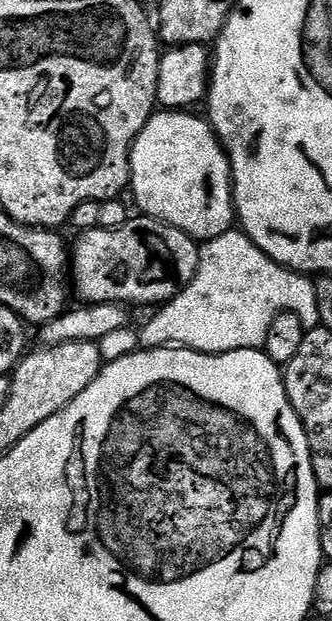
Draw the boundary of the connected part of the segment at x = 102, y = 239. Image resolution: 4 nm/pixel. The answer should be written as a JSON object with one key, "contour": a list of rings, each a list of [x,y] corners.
{"contour":[[[130,218],[126,227],[111,229],[110,231],[86,231],[71,251],[71,287],[78,300],[86,304],[91,303],[157,303],[164,305],[177,294],[178,284],[173,284],[173,271],[177,275],[191,277],[197,271],[198,240],[185,235],[166,223],[157,219]]]}

